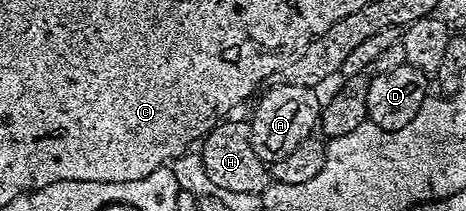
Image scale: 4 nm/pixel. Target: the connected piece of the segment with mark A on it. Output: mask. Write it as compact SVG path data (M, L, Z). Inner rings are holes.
M269 85L264 95L260 98L260 103L256 106L256 111L250 117L248 135L250 144L254 152L265 164L279 162L286 152L294 152L302 140L313 137L320 121L321 99L316 99L317 91L306 86L281 86Z

